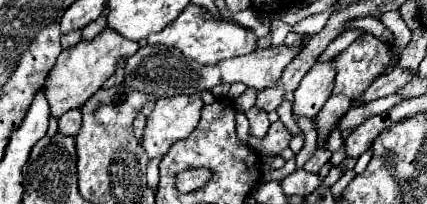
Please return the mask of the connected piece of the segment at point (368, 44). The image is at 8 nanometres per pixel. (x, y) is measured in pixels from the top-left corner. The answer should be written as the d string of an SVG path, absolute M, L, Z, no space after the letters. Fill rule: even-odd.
M364 33L360 35L348 49L344 49L338 57L334 57L332 61L332 67L336 69L336 83L334 83L334 93L336 95L346 95L352 105L362 105L360 99L364 95L364 91L372 85L374 79L378 79L392 63L392 45L390 43L384 43L380 41L378 37L370 35L370 33Z

